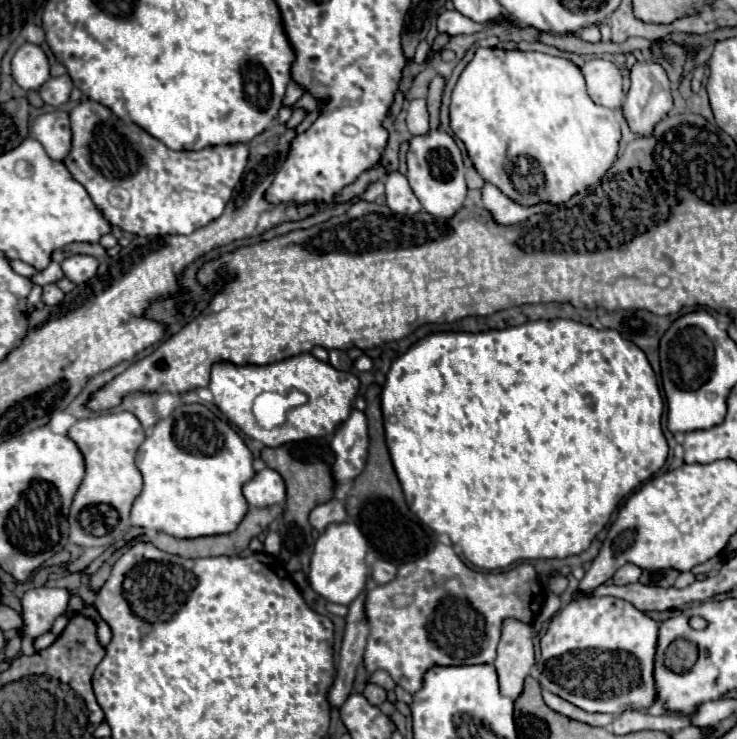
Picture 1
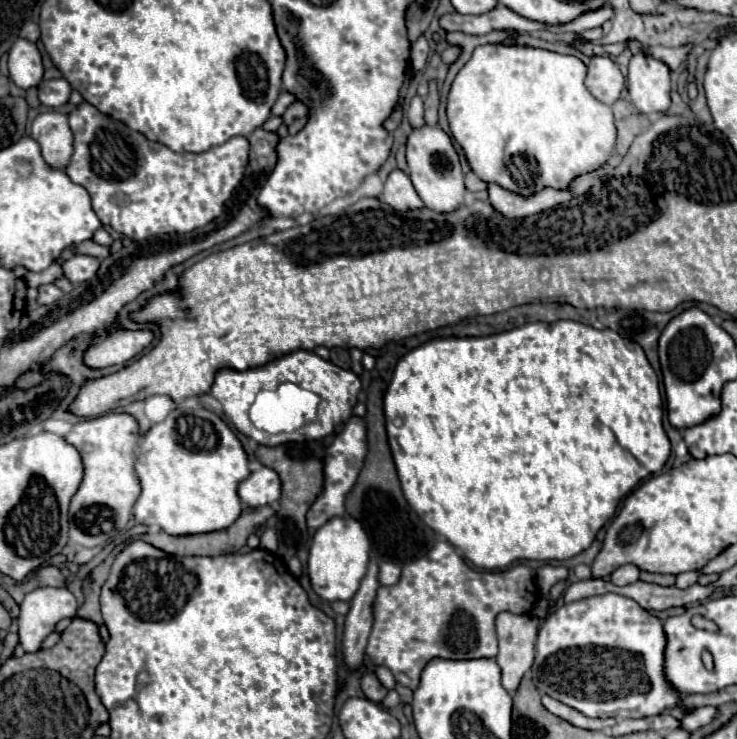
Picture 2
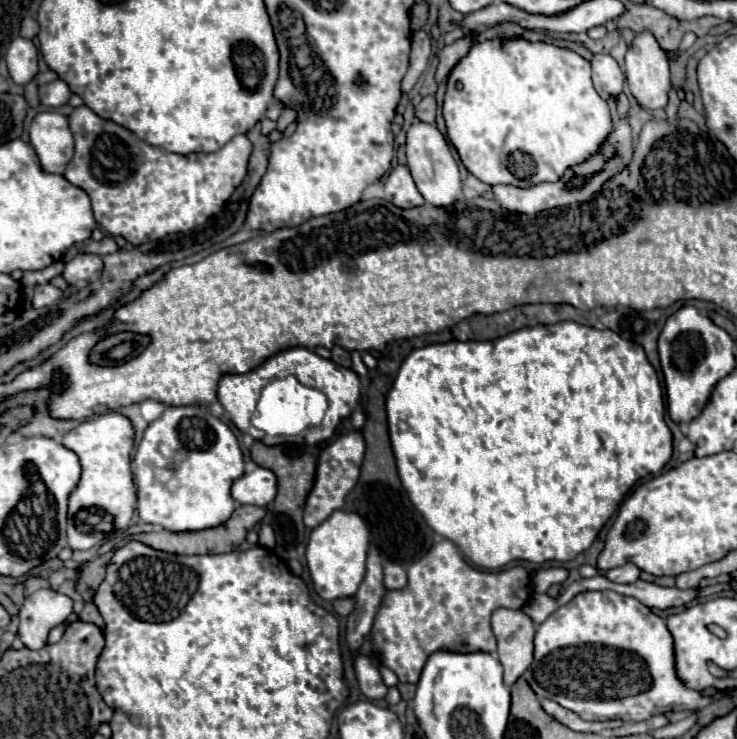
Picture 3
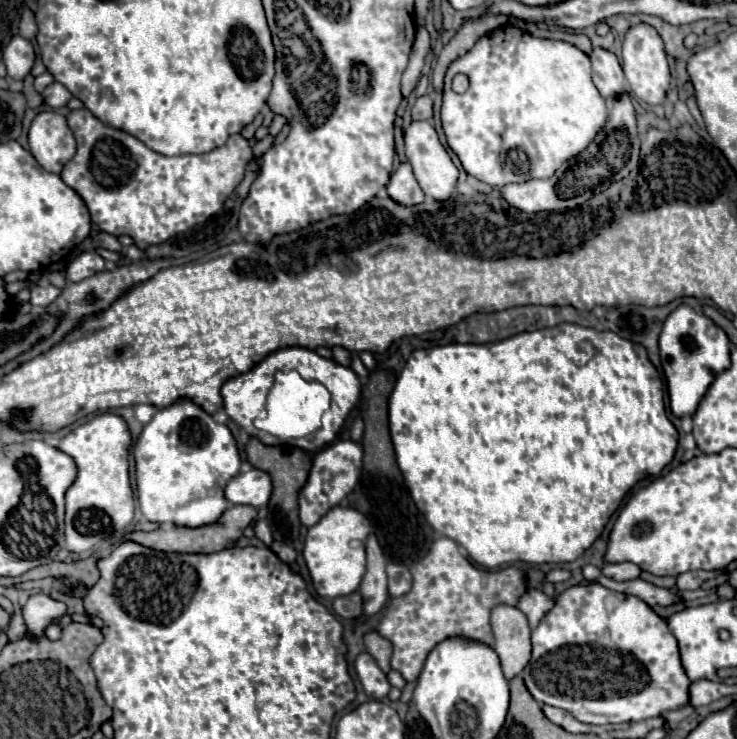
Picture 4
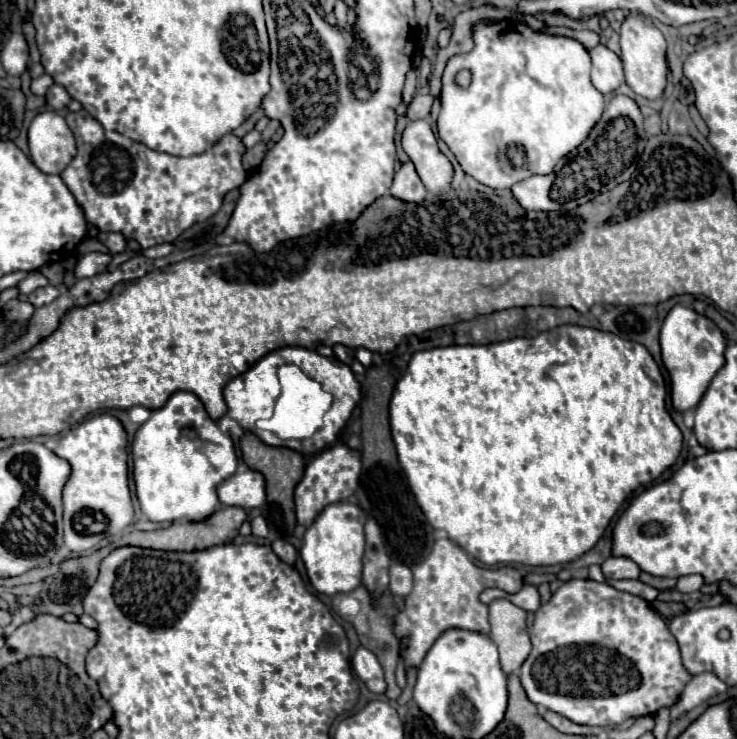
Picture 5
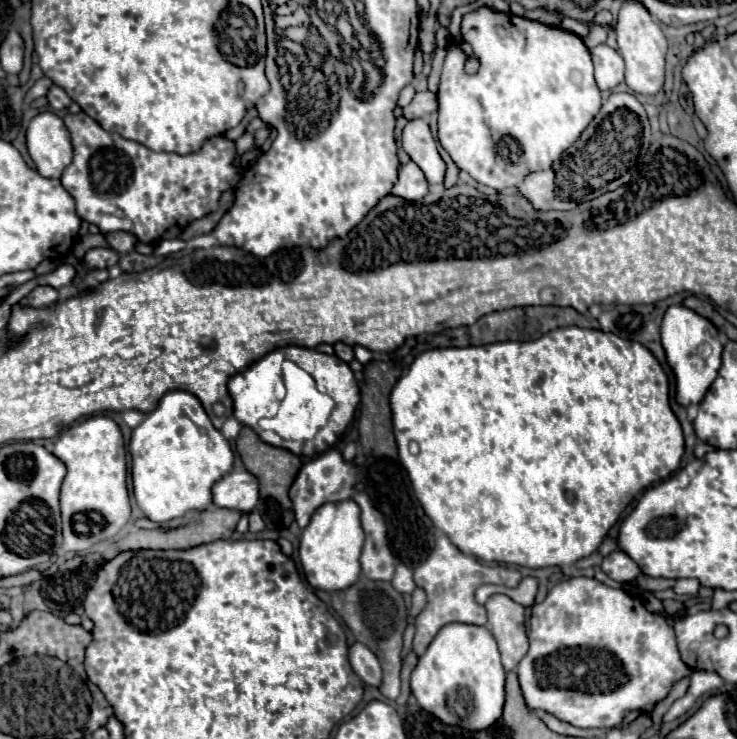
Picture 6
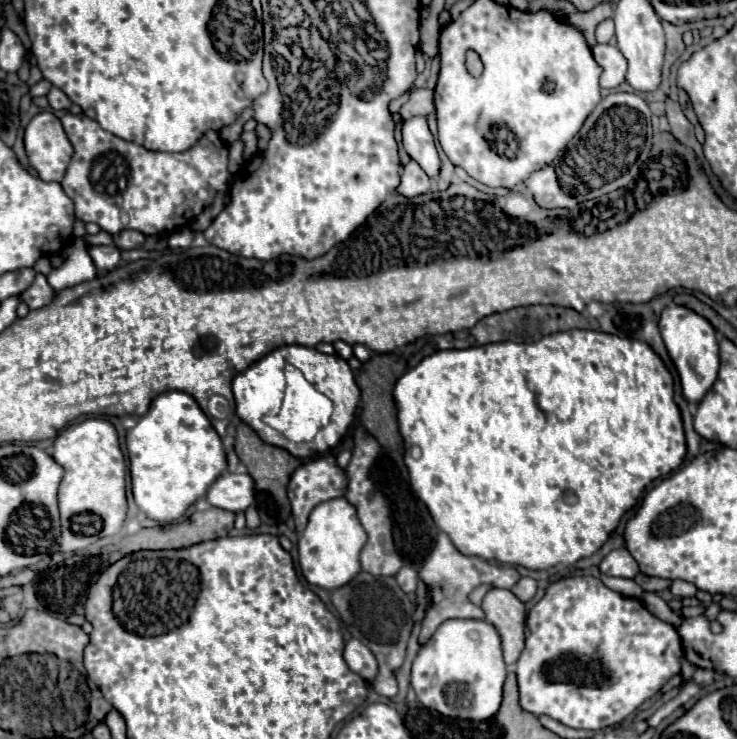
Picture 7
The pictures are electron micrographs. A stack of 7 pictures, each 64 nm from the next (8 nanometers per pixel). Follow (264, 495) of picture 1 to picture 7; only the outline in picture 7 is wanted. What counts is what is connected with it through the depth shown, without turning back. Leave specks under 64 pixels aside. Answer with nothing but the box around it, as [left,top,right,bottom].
[206,472,254,512]

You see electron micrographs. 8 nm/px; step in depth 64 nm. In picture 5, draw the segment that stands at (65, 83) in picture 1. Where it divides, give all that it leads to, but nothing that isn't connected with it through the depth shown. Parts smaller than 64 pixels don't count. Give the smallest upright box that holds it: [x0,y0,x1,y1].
[46,84,72,110]

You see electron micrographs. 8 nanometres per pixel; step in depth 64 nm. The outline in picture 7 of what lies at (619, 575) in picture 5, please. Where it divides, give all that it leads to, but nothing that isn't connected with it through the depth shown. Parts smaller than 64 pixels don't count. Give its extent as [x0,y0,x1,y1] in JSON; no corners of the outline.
[600,548,638,578]

